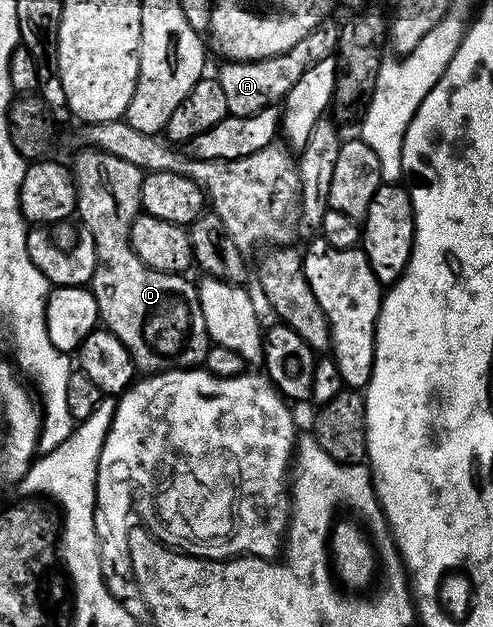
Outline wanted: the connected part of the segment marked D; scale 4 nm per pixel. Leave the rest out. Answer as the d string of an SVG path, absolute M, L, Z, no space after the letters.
M82 148L75 154L78 155L74 158L72 173L74 190L78 193L76 218L82 221L81 225L85 230L92 232L92 240L96 244L96 272L88 288L96 296L101 325L125 344L135 367L143 375L201 367L212 343L206 326L202 330L202 336L196 336L196 322L204 320L204 316L198 316L202 309L197 285L193 281L190 283L182 274L169 274L148 268L148 264L144 264L144 260L140 260L140 256L136 256L136 252L130 247L130 229L142 210L143 170L136 164L128 164L128 160L120 160L120 156L112 156L103 150Z

